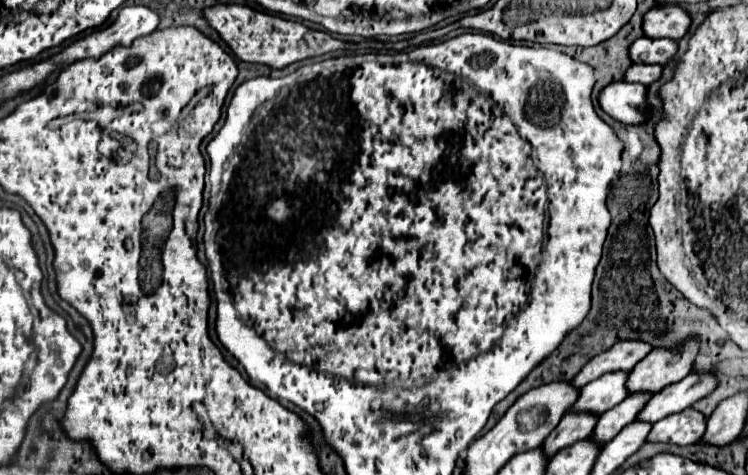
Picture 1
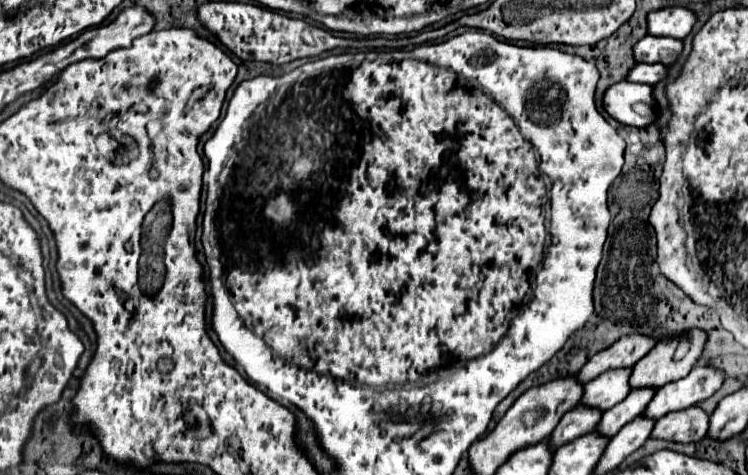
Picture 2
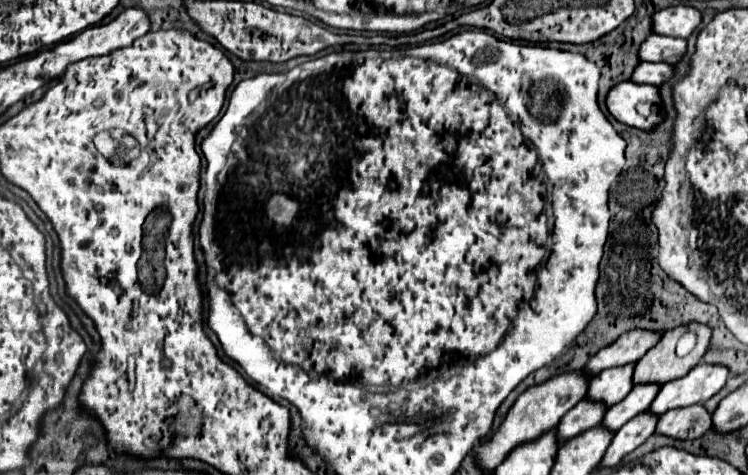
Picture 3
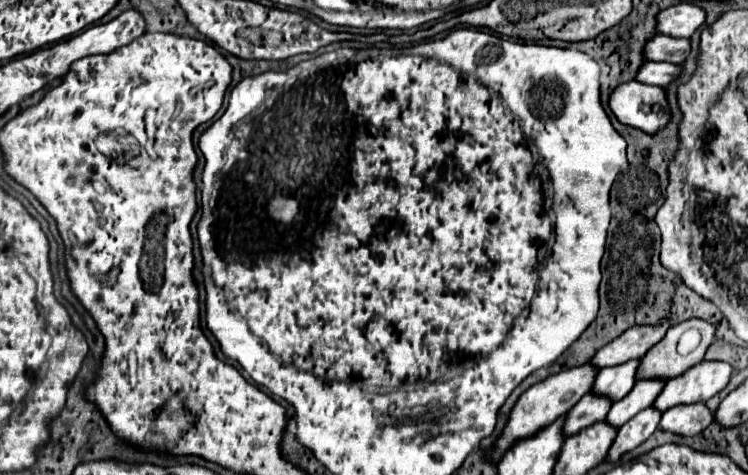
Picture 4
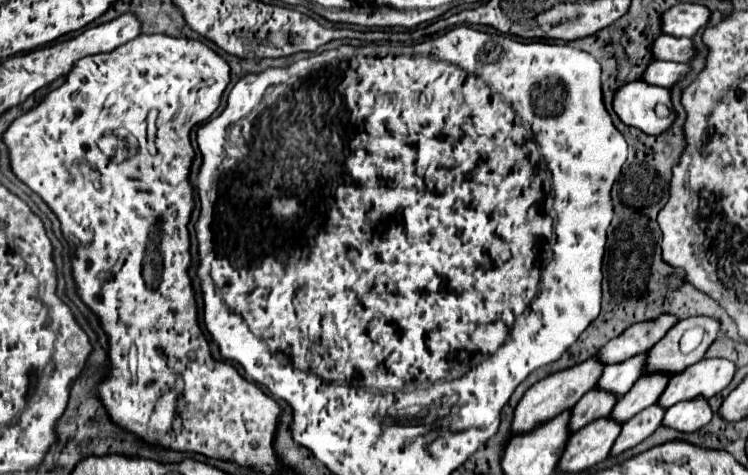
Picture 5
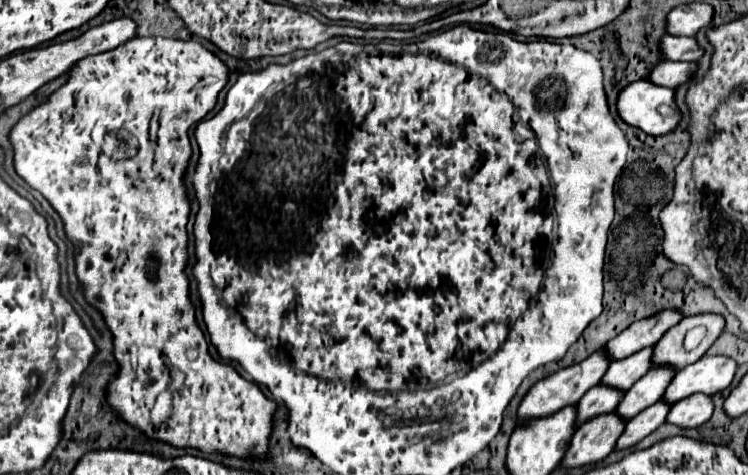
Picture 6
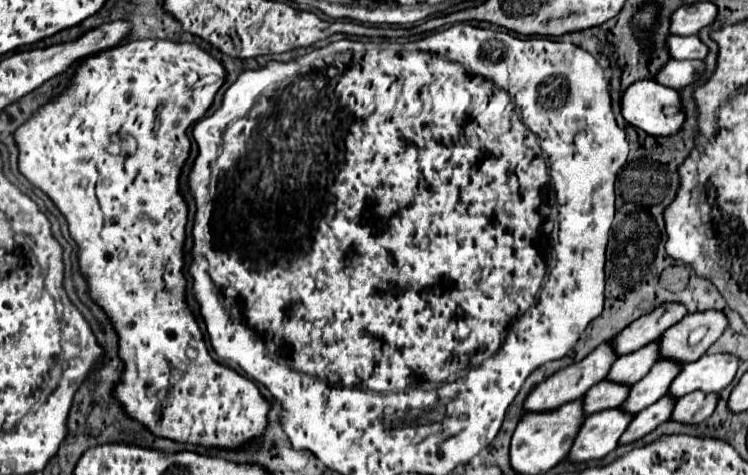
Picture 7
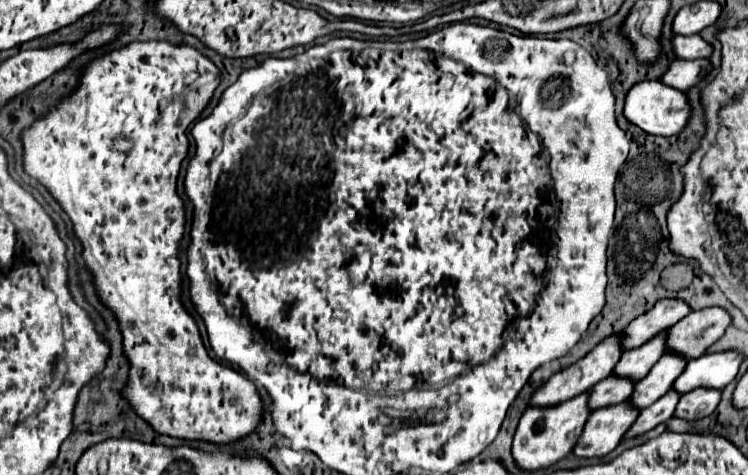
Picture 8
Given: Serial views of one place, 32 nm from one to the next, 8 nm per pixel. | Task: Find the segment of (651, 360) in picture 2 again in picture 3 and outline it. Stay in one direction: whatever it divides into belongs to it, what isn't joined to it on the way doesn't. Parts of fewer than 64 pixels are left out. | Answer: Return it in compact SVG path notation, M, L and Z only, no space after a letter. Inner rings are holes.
M688 322L682 324L680 328L672 328L668 330L662 340L650 348L644 358L636 364L634 370L634 384L642 384L642 382L656 382L656 384L666 384L670 380L682 378L690 372L690 368L704 356L708 344L712 338L712 328L700 322ZM684 330L692 330L696 332L696 346L690 354L686 356L678 356L676 354L676 344L678 338L684 334Z

